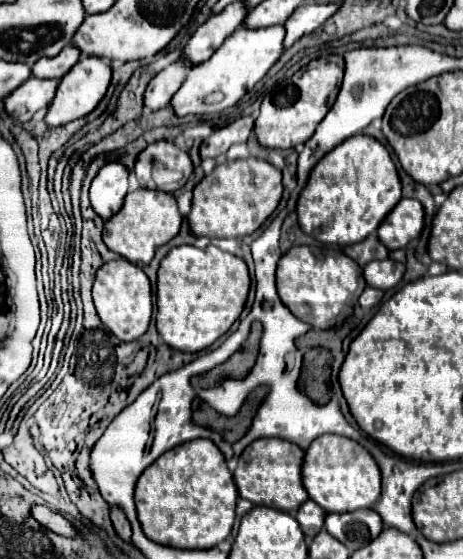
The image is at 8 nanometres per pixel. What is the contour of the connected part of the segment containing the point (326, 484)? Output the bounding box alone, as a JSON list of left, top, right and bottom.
[301,437,381,513]

